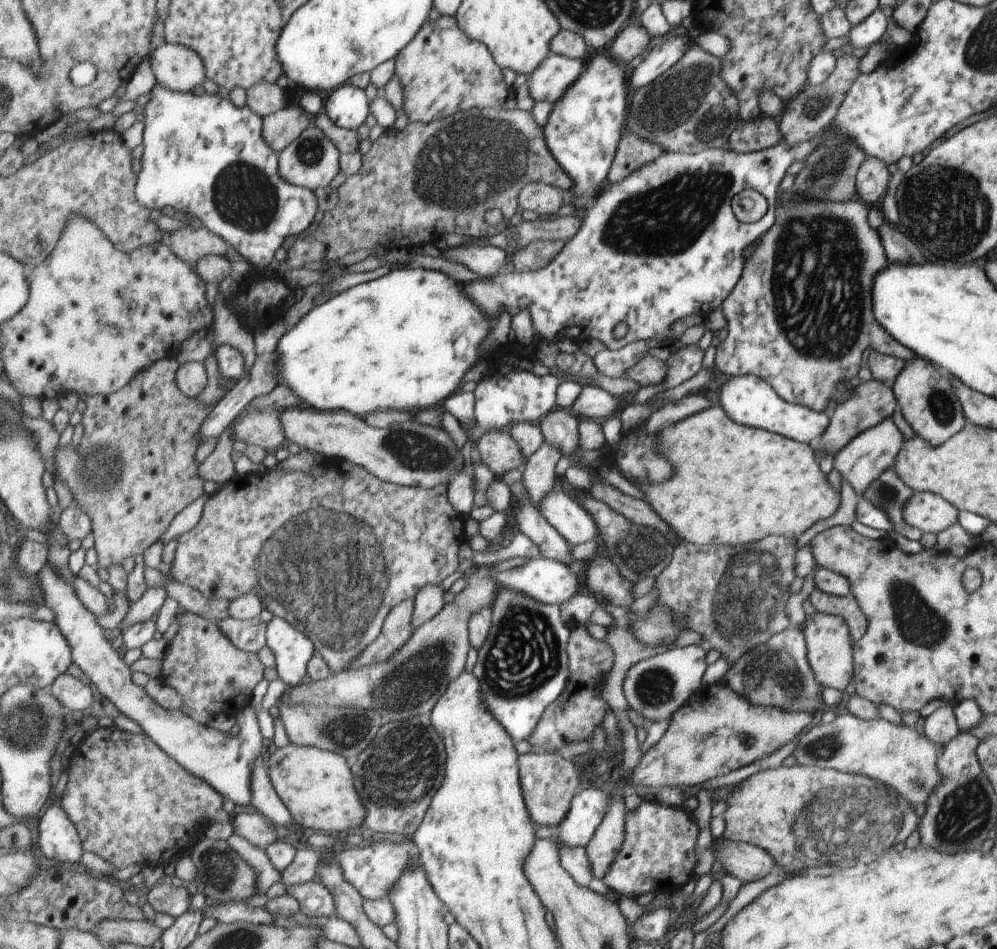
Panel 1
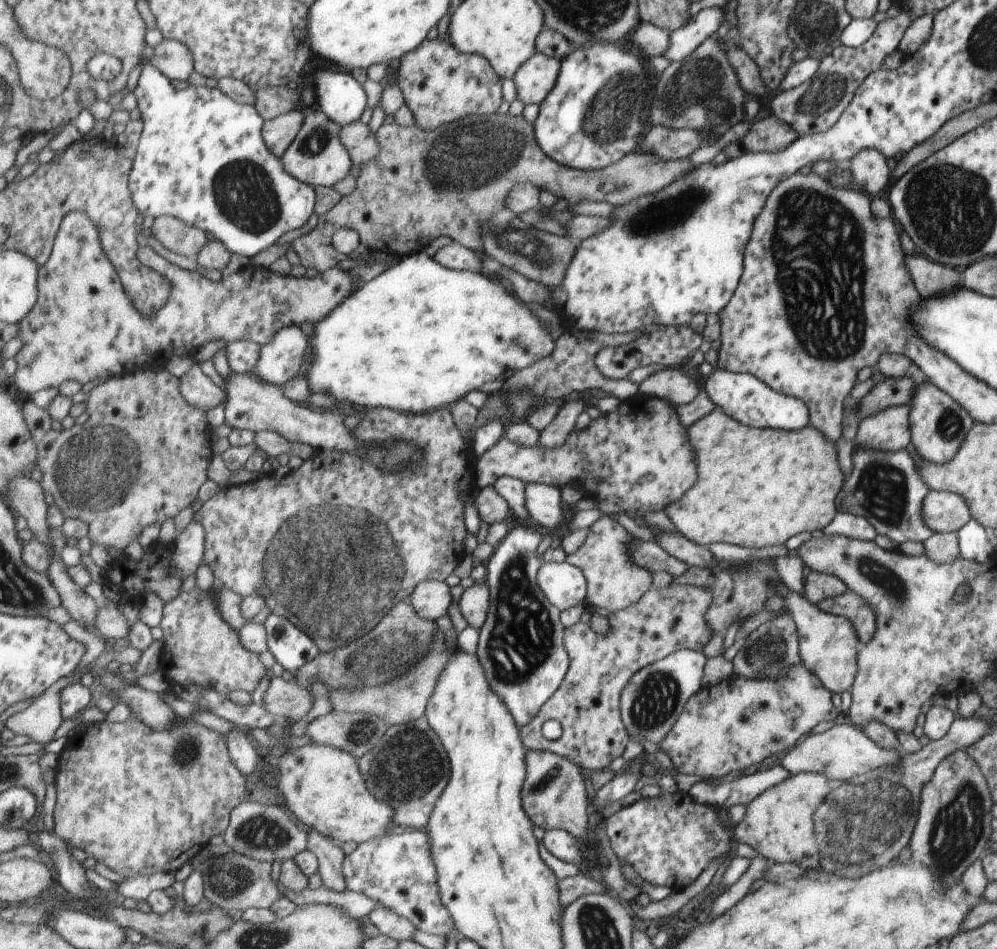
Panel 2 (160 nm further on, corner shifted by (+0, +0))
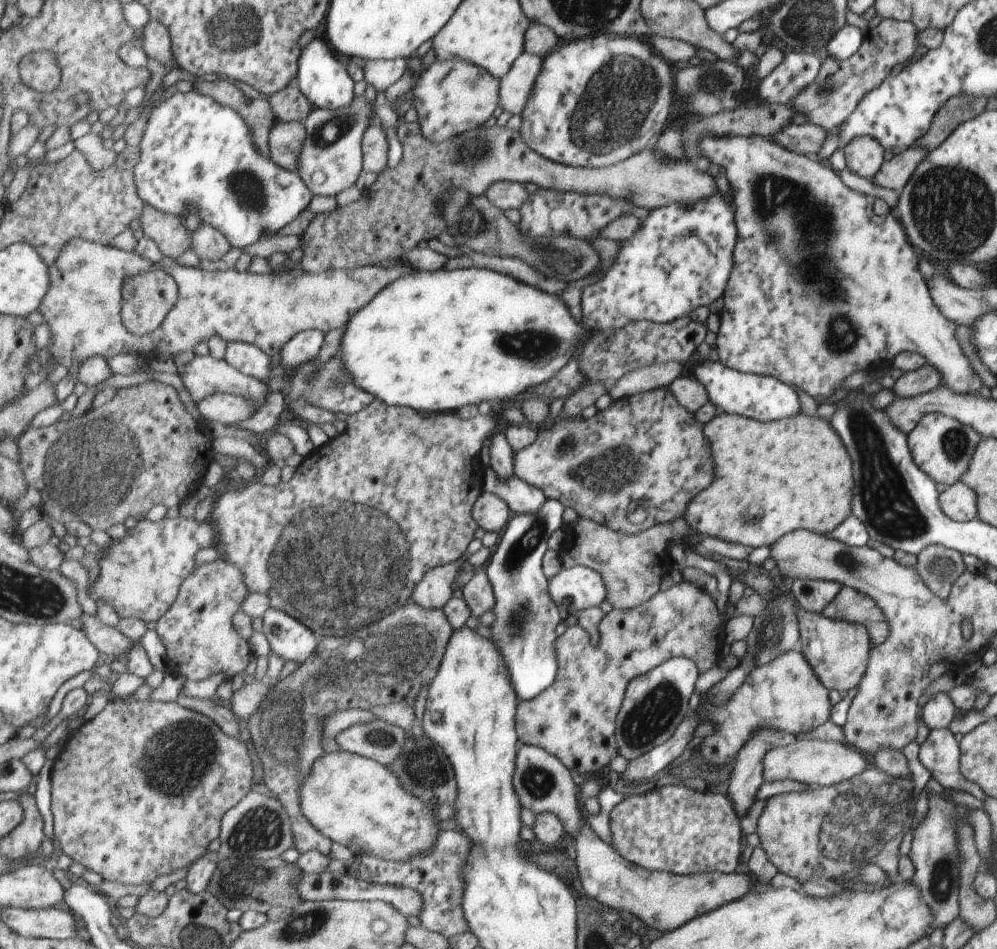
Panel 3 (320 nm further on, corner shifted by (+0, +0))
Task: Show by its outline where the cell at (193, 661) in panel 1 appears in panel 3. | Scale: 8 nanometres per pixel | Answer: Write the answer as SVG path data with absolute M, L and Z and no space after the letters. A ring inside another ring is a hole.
M224 558L197 567L193 574L183 582L178 600L175 600L169 612L156 624L156 632L166 649L168 669L191 681L208 680L217 673L225 674L229 681L237 674L244 676L243 672L247 667L249 668L249 662L254 653L250 642L242 638L235 628L234 619L237 612L242 612L243 604L250 594L241 568L235 564L229 564Z

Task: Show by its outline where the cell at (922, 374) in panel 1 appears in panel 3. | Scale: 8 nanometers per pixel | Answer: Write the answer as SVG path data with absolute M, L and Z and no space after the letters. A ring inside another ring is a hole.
M929 412L919 420L914 431L906 434L906 440L909 442L915 465L942 489L958 483L959 476L967 470L971 454L975 451L975 446L981 437L971 426L960 424L953 417L939 412Z

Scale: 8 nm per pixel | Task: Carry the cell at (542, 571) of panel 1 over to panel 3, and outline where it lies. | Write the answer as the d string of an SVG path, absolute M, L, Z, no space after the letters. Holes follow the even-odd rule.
M561 567L559 572L547 580L547 592L551 600L554 600L555 605L567 606L567 615L573 614L575 610L585 611L589 606L599 606L599 602L605 598L602 576L589 568Z

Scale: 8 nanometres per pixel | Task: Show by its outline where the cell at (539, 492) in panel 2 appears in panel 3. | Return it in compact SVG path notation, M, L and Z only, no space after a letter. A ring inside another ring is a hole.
M491 467L486 470L484 491L493 492L501 500L505 500L513 515L537 512L547 500L541 489L530 486L515 476L509 480L501 480Z

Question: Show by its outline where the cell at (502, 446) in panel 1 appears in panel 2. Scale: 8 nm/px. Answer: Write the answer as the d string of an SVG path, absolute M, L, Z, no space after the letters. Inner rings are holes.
M637 393L624 401L620 401L618 407L612 412L602 414L595 419L590 419L589 424L585 428L571 430L560 447L542 449L537 443L533 446L524 447L523 445L511 442L506 436L504 436L494 447L491 447L481 458L477 459L477 462L474 464L475 478L480 490L488 486L494 486L498 481L498 478L505 475L515 477L524 483L543 483L550 487L557 487L559 490L570 485L571 487L576 487L583 494L582 497L592 497L595 507L599 512L602 512L603 515L609 517L610 515L621 513L624 518L629 517L631 520L639 522L640 520L643 520L643 516L648 512L664 510L671 503L675 503L681 499L683 492L687 492L687 490L695 484L695 478L697 478L697 476L695 476L696 454L693 452L694 448L688 441L686 430L687 428L685 428L678 419L674 404L665 399Z

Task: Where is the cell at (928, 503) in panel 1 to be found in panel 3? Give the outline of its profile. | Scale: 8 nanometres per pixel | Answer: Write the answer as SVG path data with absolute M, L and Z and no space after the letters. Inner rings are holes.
M963 483L940 489L938 503L943 514L953 521L971 521L975 517L975 494Z

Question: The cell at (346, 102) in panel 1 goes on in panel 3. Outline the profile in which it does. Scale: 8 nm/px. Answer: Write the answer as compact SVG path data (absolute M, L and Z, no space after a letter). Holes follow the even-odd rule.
M323 35L317 36L303 47L295 84L303 92L303 95L315 105L316 109L341 110L341 108L347 108L347 106L355 104L353 100L357 96L355 90L353 90L354 83L354 78L350 76L346 60L334 51Z

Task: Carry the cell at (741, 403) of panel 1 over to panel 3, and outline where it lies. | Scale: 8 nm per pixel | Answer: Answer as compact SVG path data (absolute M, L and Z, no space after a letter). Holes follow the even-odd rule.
M708 359L705 362L699 361L698 364L695 364L693 376L705 388L708 402L720 412L745 416L745 418L759 422L793 418L795 414L799 414L797 412L799 410L797 394L789 386L781 384L772 376L757 376L757 374L739 372L723 366L719 361L711 362Z

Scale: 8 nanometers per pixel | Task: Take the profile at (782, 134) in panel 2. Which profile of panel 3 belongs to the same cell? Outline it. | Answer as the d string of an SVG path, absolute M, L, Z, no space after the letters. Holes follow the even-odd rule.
M787 124L767 140L783 146L789 152L799 155L816 155L825 141L826 132L815 124Z

